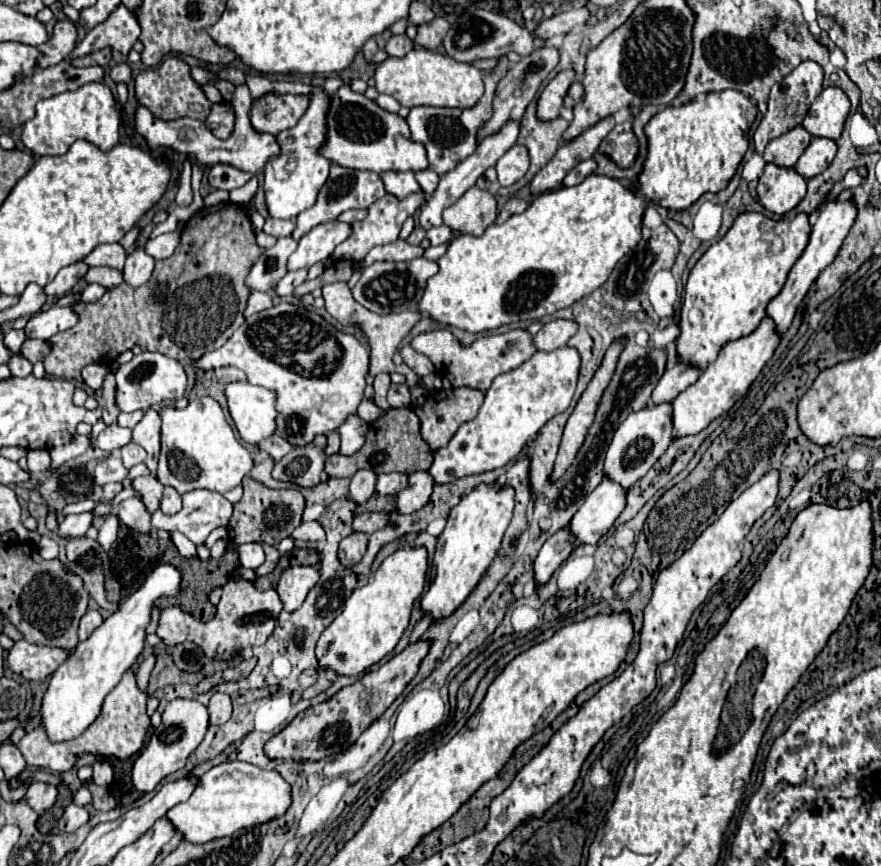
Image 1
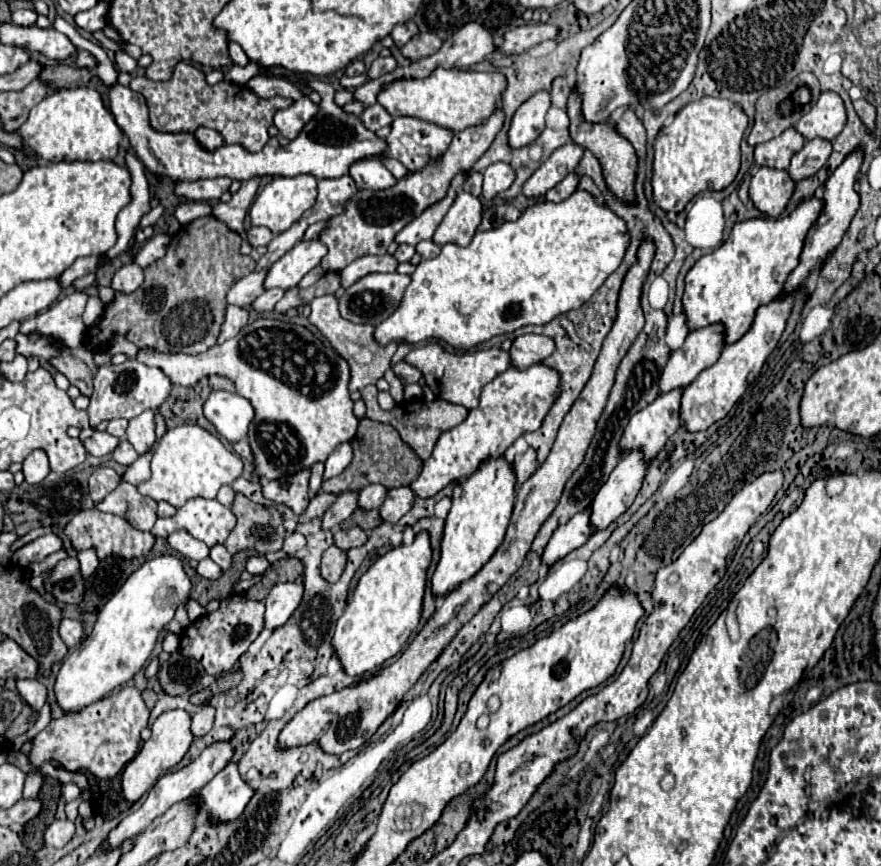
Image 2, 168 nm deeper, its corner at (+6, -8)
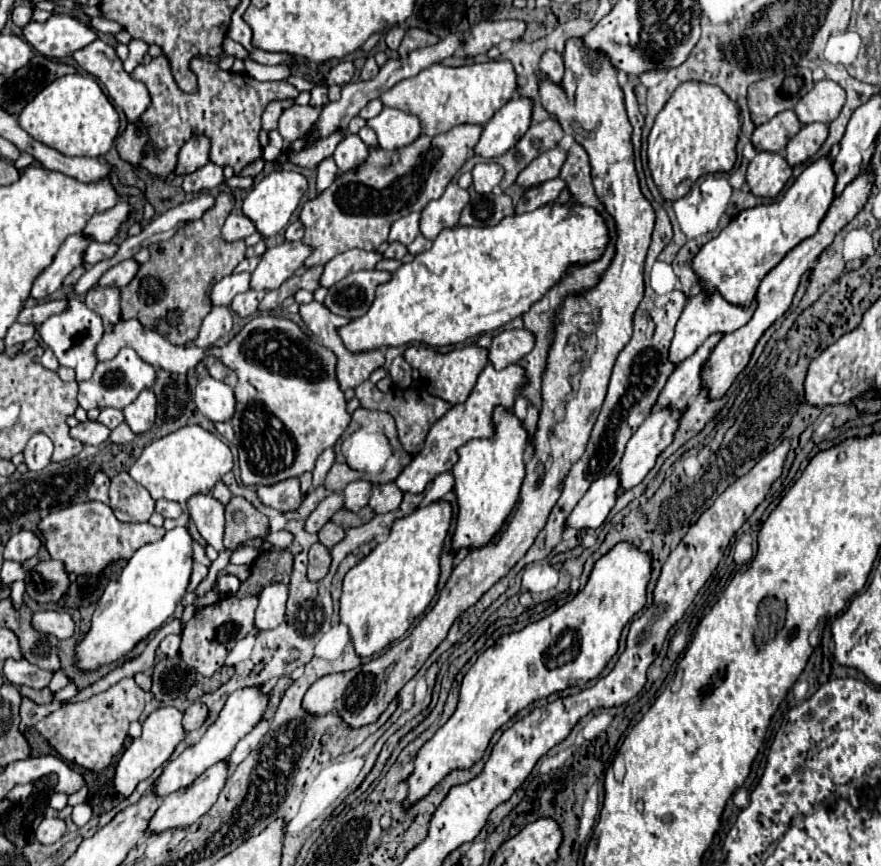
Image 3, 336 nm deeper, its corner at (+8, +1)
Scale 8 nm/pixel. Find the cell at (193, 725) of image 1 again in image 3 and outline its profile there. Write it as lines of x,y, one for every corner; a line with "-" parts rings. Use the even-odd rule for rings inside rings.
161,707
145,719
143,735
133,739
133,743
125,749
125,753
121,755
121,759
117,763
117,769
115,769
115,781
113,783
115,783
115,789
123,797
129,797
135,791
137,783
147,779
157,767
161,767
171,757
177,743
183,741
185,729
181,725
181,719
183,719
183,713
177,707

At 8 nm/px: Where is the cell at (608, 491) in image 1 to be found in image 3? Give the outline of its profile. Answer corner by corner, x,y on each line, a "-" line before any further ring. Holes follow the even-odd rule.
653,409
651,411
651,415
643,421
643,425
637,429
637,433
633,433
633,437
627,441
625,453
623,453
623,457
615,469
615,473
619,477
621,491
629,491
645,479
645,475
655,465
657,455
673,441
673,433
677,431
677,425
679,425
679,419
673,417
671,411
667,411
667,409

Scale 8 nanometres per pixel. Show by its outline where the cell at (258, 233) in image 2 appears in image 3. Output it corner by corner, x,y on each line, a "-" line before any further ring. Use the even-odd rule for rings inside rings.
229,215
225,225
223,225
223,231
221,231
221,237
225,241
237,241
237,239
245,239
249,235
253,235
257,229
253,225
253,221
245,215

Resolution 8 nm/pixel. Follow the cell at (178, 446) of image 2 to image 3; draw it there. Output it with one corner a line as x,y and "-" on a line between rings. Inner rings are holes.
185,425
143,449
141,457
129,469
129,475
141,483
153,499
185,503
197,493
209,493
213,485
233,469
231,449
213,433
199,425

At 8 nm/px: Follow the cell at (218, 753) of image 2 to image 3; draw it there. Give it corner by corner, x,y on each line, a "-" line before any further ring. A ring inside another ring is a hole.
259,687
237,689
235,693
231,693
229,699
227,699
227,703
225,703
225,707
223,707
223,711
219,713
217,721
205,731
205,735
201,737
201,741
195,743
195,745
191,745
191,747
187,747
177,759
169,761
169,763
163,767
163,771
161,771
161,775
157,777
157,781
153,783
153,789
151,789
151,791
153,791
157,797
167,797
167,795
173,793
173,791
179,791
179,789
189,787
203,771
207,771
207,769
213,767
215,763
225,761
225,757
229,757
229,753
235,749
237,741
243,739
243,737
257,725
257,721
261,719
263,711
265,711
265,707
267,707
267,701
269,701
269,695
261,693

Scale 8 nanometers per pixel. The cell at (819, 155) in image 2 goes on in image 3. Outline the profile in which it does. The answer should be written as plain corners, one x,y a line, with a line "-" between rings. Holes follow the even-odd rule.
811,123
811,125
803,125
801,131
789,141
789,145
785,147
785,159
791,167
805,163
807,159
811,159
821,145
827,139
827,125
825,123

